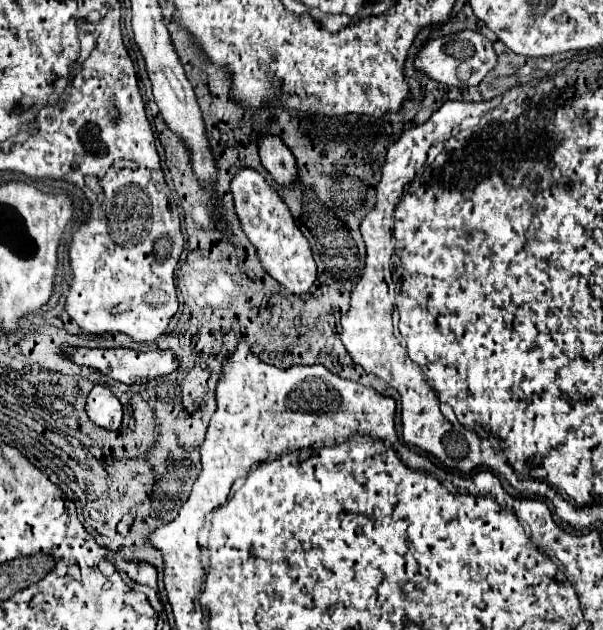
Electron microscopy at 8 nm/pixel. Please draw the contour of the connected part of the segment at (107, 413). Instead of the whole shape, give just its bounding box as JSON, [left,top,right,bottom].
[87,385,121,429]

